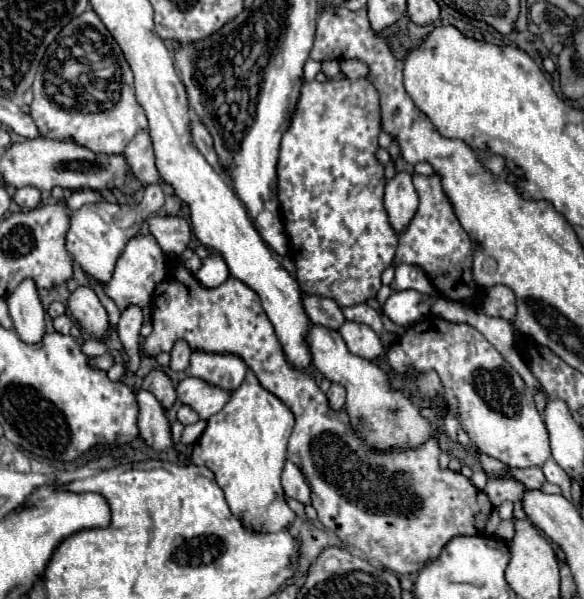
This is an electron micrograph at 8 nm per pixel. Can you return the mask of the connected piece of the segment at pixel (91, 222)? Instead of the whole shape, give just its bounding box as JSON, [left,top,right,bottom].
[66,201,146,283]

